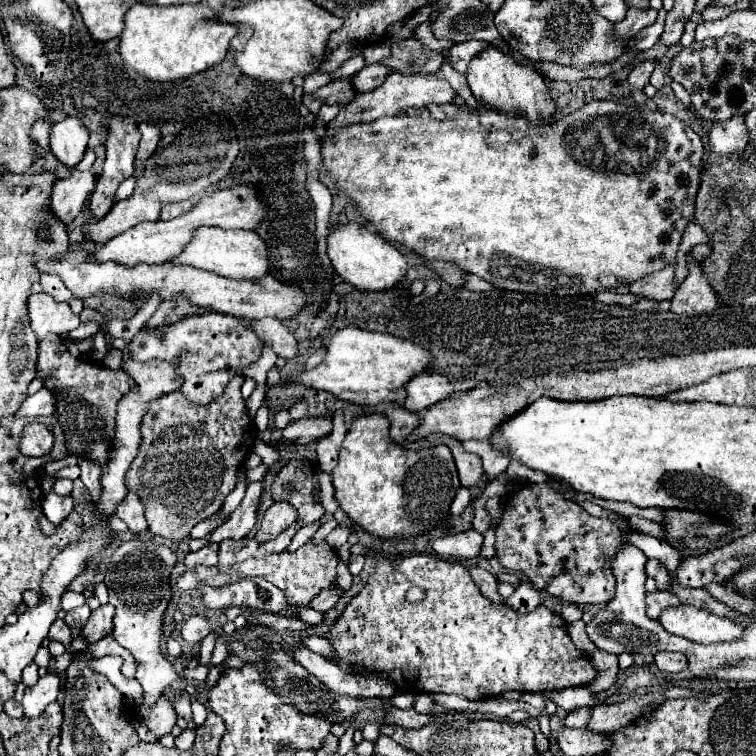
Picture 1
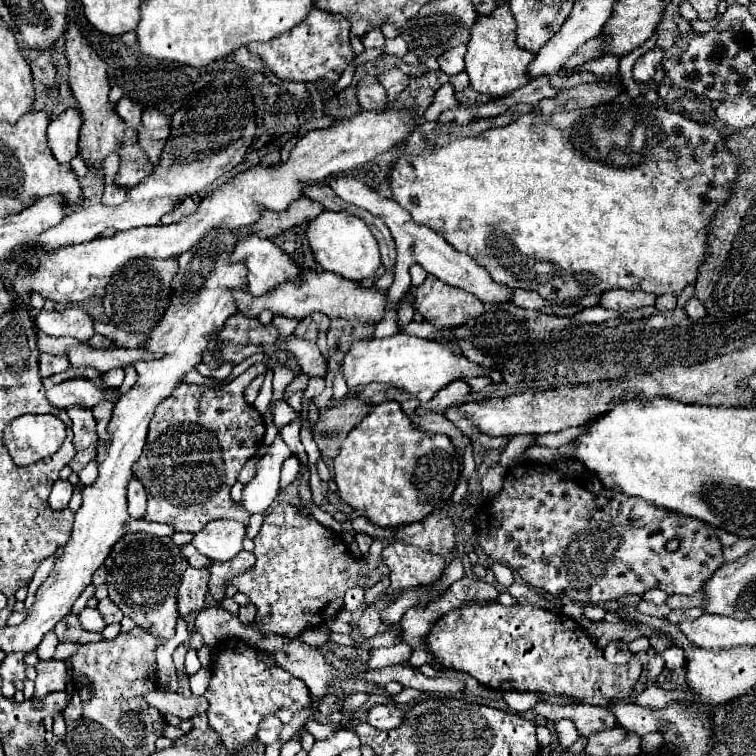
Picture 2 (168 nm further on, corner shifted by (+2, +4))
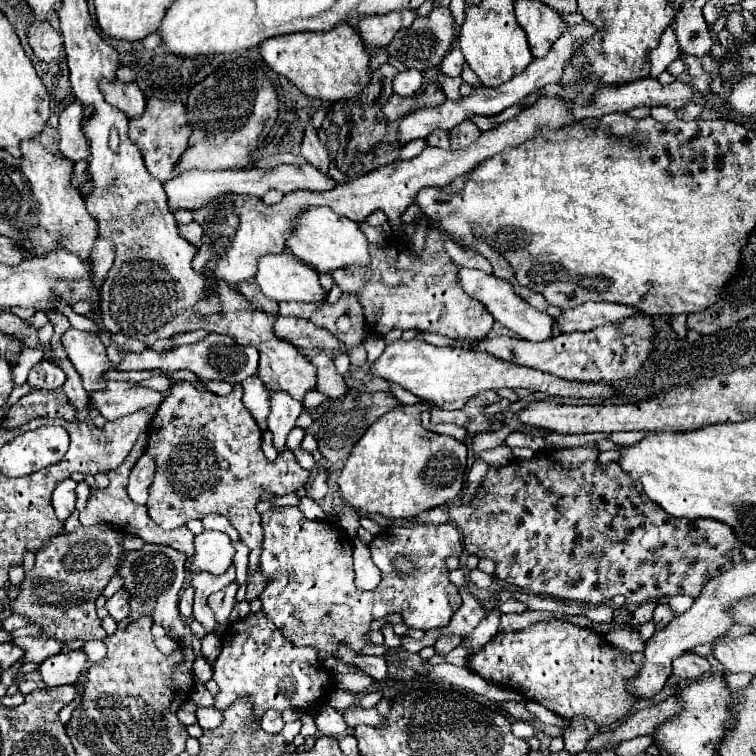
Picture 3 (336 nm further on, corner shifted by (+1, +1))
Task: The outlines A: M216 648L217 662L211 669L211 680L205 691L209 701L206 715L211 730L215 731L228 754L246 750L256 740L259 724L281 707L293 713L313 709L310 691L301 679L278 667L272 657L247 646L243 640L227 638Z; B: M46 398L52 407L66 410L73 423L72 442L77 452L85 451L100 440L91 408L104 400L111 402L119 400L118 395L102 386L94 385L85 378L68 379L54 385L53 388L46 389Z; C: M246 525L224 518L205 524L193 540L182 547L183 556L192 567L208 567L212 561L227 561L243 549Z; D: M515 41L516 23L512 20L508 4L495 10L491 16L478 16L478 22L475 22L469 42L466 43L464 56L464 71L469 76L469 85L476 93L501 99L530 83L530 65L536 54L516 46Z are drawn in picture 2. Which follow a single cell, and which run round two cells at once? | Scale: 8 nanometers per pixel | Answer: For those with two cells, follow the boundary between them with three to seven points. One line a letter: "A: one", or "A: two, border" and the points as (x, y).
A: one
B: two, border (90, 408), (73, 405), (69, 406), (66, 410)
C: two, border (190, 544), (201, 553), (212, 560)
D: one

